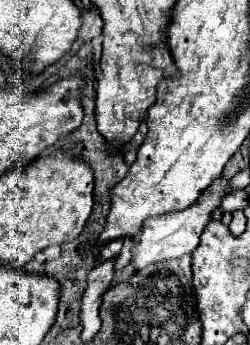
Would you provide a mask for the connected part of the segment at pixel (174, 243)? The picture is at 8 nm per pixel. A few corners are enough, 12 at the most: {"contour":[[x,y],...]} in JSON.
{"contour":[[220,177],[192,207],[146,219],[134,267],[192,255],[234,189]]}

